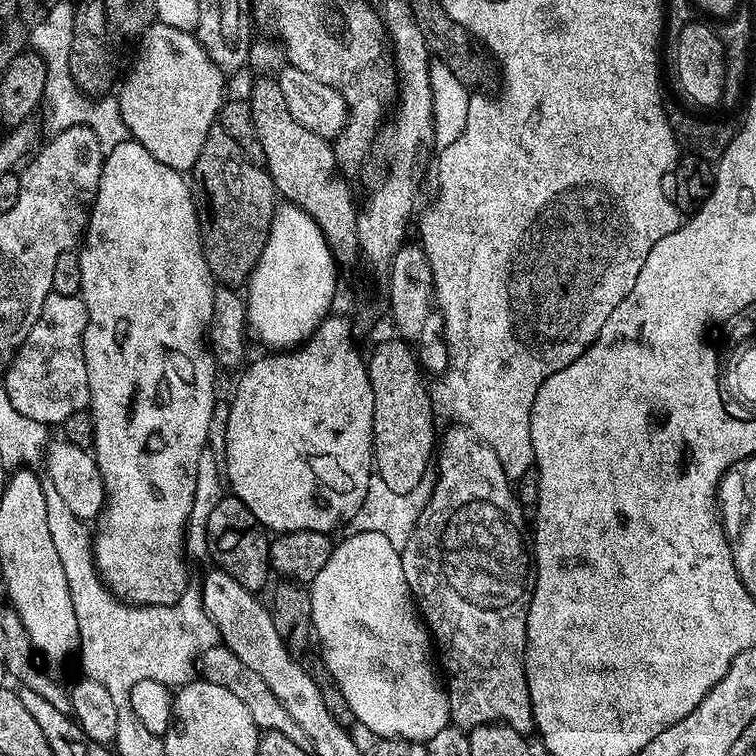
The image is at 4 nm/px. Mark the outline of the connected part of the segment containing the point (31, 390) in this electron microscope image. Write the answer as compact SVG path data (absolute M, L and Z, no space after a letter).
M49 292L46 302L42 302L38 322L34 322L30 334L26 334L22 346L16 351L16 357L9 362L2 376L6 394L10 394L10 402L14 402L14 410L18 410L18 414L26 414L26 418L45 426L60 426L66 418L70 418L70 414L78 414L89 407L90 382L84 357L84 331L87 321L88 311L83 296Z

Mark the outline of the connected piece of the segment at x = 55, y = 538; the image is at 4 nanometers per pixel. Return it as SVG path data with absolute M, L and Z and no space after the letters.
M47 478L42 479L42 494L46 494L46 522L50 522L50 539L58 549L58 559L62 561L62 570L66 570L66 582L70 586L74 614L78 618L78 630L80 631L78 657L80 656L81 673L85 677L97 680L102 686L106 686L111 696L124 696L124 706L131 704L131 688L138 682L136 676L148 676L148 656L144 656L144 648L132 648L132 644L128 644L128 640L120 640L120 636L124 636L124 632L128 632L128 628L132 628L132 624L128 624L128 620L132 620L132 612L124 612L124 607L116 608L116 602L112 604L113 600L108 600L110 589L101 580L100 573L96 570L92 550L93 537L90 535L89 529L88 532L84 529L87 528L85 521L70 514L66 502L62 502L62 497L54 487L54 482L50 482Z

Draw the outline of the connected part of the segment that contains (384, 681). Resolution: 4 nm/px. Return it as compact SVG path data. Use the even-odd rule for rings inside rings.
M373 532L344 536L341 541L341 544L339 541L333 547L330 554L330 562L326 562L326 566L322 566L320 573L310 582L312 626L318 640L320 636L321 646L324 647L324 664L328 667L329 674L336 679L336 684L340 687L340 692L344 695L344 700L348 703L349 710L356 715L355 719L359 723L364 724L370 730L374 730L376 734L382 734L383 736L394 736L398 740L427 742L430 738L434 738L434 734L438 734L438 730L449 727L448 693L441 677L438 675L437 665L434 663L434 641L417 609L415 600L412 598L412 591L406 582L406 574L402 570L401 549L390 546L387 538L382 538L382 534L374 534Z

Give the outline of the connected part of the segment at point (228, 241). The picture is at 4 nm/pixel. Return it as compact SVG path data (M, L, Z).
M213 126L198 154L196 165L190 170L190 180L194 185L200 241L213 277L224 286L243 285L262 257L263 247L266 246L271 222L278 207L278 193L272 176L264 168L254 166L254 162L250 162L246 154L242 154L238 142L234 142L234 138L230 138L224 128Z

